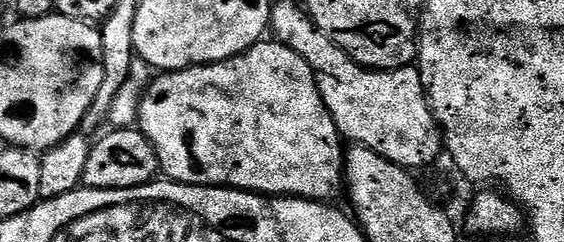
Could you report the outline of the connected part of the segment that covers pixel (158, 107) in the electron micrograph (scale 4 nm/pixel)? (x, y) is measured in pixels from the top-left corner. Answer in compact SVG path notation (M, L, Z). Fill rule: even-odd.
M262 39L238 57L229 57L225 61L217 61L214 65L194 65L191 69L165 71L154 76L142 96L136 124L141 134L151 143L160 172L172 182L178 181L188 185L219 185L226 189L243 189L246 193L259 193L271 197L305 197L308 201L326 203L332 202L334 200L332 197L337 197L340 193L342 196L345 171L343 138L323 103L311 67L298 53L291 51L291 47L282 45L276 39Z

